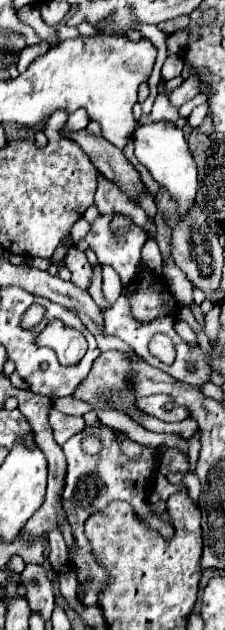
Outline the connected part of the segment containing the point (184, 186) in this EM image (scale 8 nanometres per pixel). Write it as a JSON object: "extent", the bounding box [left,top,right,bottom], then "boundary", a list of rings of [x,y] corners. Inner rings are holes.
{"extent":[133,121,196,213],"boundary":[[[160,121],[149,124],[140,125],[133,133],[134,154],[138,157],[138,161],[148,167],[148,171],[152,171],[152,177],[168,187],[170,195],[178,201],[178,211],[186,213],[186,207],[190,207],[190,203],[196,197],[196,163],[188,151],[188,143],[184,139],[184,133],[180,127],[176,127],[172,121]]]}

